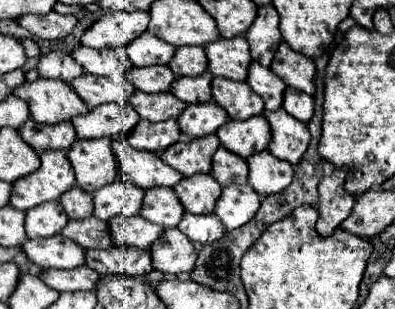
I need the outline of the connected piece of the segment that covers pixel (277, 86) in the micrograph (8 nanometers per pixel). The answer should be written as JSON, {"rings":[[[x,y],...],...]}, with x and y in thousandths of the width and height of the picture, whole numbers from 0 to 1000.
{"rings":[[[648,197],[633,210],[628,262],[623,262],[673,333],[673,359],[704,359],[714,346],[714,314],[724,294],[724,269],[694,243],[694,230],[653,210]]]}

